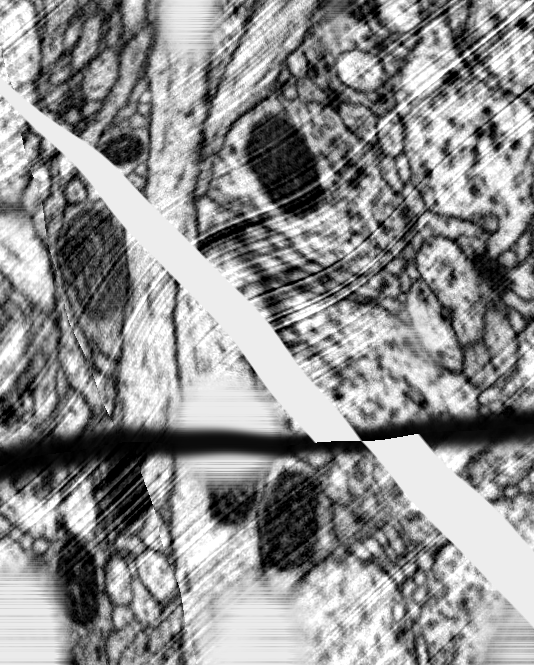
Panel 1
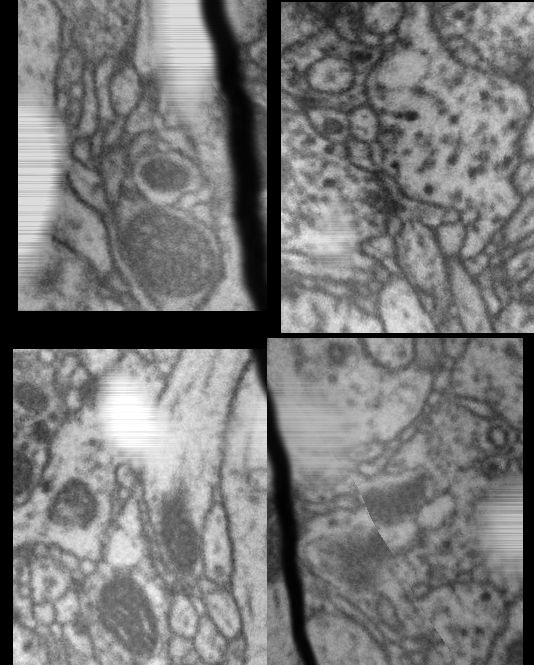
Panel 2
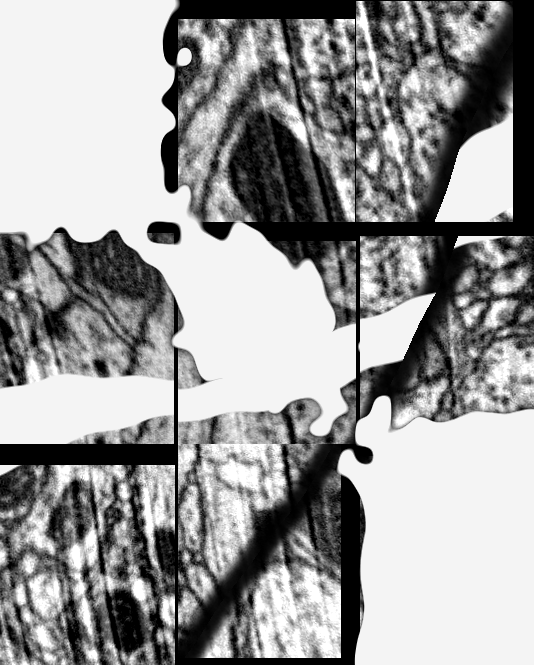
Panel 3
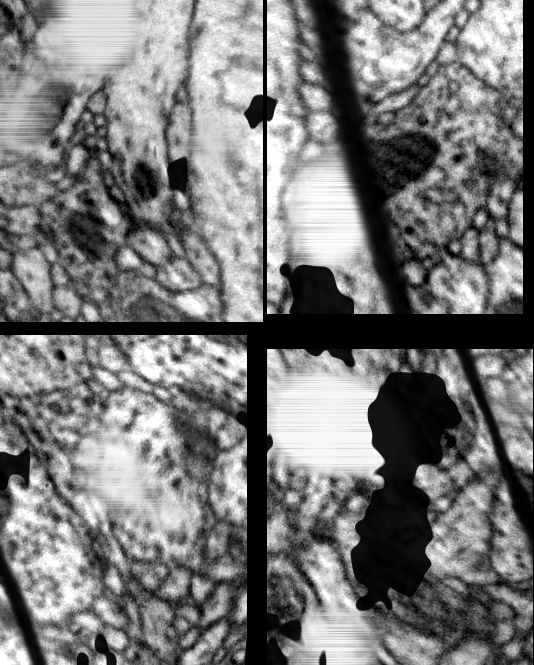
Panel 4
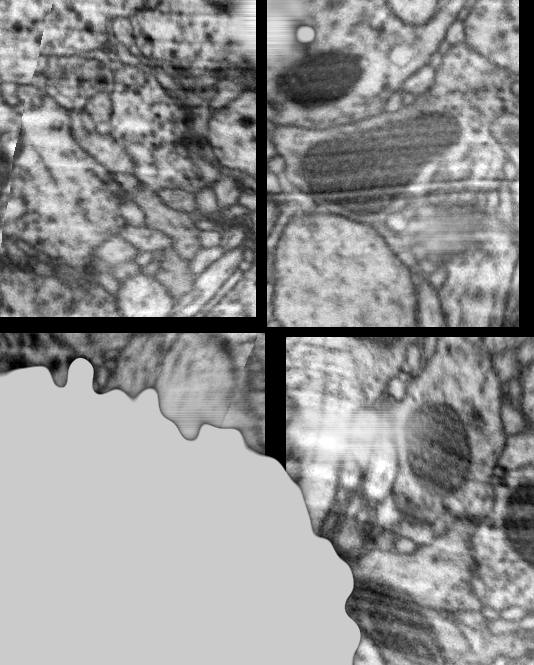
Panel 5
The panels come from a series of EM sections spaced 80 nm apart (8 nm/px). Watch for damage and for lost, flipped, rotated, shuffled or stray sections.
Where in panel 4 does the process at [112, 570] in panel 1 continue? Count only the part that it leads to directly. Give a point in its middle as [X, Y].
[147, 241]

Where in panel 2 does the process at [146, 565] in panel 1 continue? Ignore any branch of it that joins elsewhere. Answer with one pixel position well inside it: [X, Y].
[222, 609]

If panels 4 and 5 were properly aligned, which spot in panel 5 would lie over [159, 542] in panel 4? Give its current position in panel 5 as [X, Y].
[179, 180]

